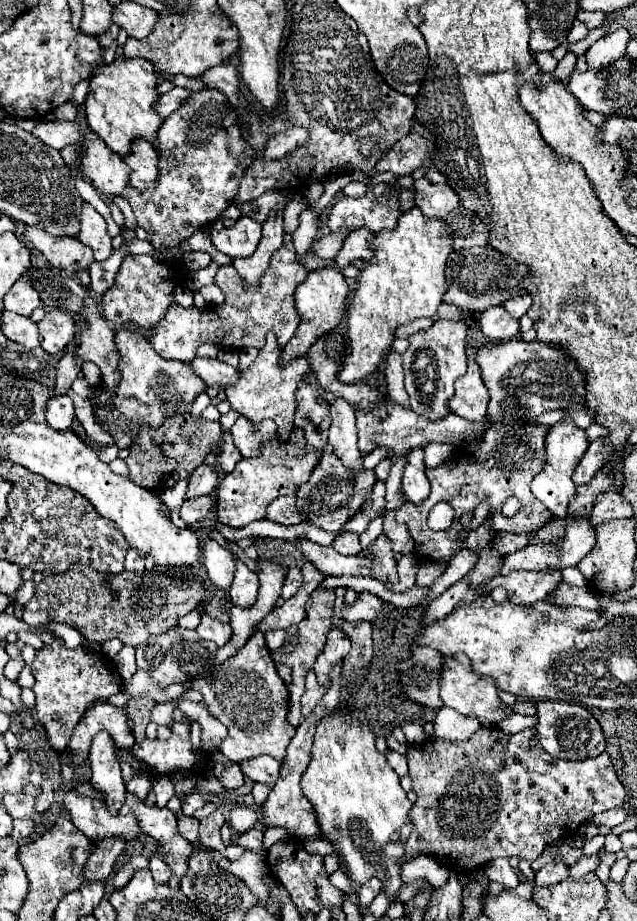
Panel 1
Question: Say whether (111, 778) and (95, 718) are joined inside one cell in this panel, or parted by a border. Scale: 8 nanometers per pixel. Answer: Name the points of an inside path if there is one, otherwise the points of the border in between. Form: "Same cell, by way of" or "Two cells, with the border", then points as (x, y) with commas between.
Two cells, with the border (89, 760), (92, 741), (103, 730), (110, 734), (114, 742), (115, 754), (119, 756)

